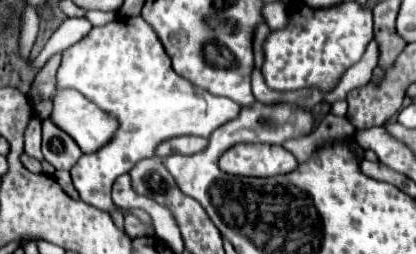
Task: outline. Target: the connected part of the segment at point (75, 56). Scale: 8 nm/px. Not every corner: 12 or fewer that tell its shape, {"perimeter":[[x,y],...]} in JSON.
{"perimeter":[[142,16],[64,50],[56,88],[120,120],[70,170],[114,208],[114,180],[162,140],[208,138],[234,100],[180,78]]}

